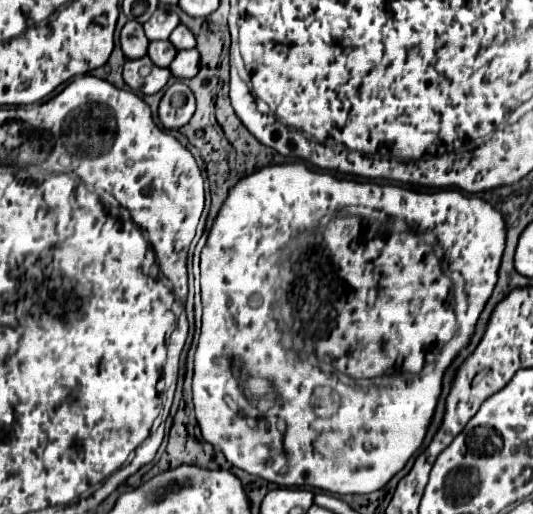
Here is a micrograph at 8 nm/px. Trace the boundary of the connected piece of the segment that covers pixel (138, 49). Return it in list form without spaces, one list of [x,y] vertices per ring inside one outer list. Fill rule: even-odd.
[[[127,22],[121,30],[121,48],[129,60],[147,54],[147,36],[139,22]]]

